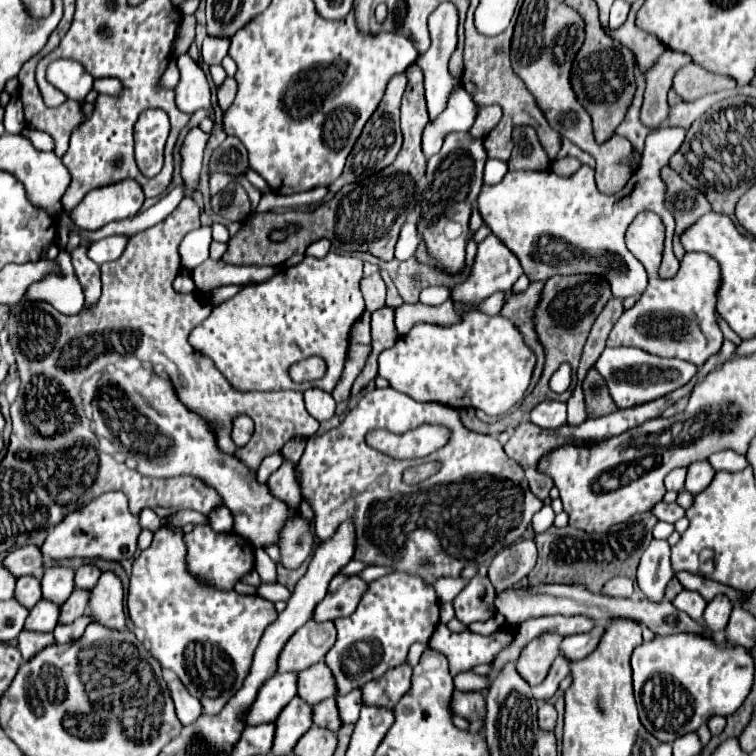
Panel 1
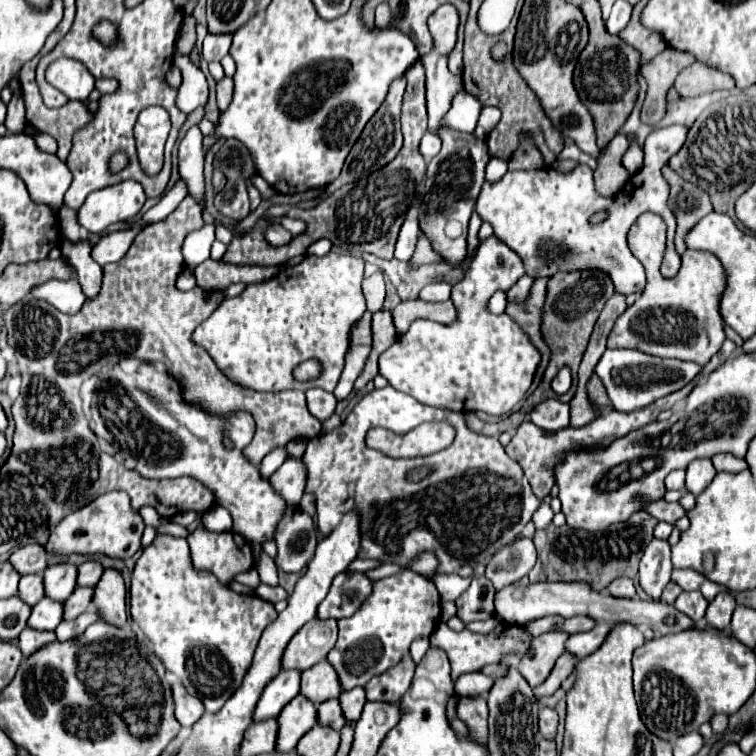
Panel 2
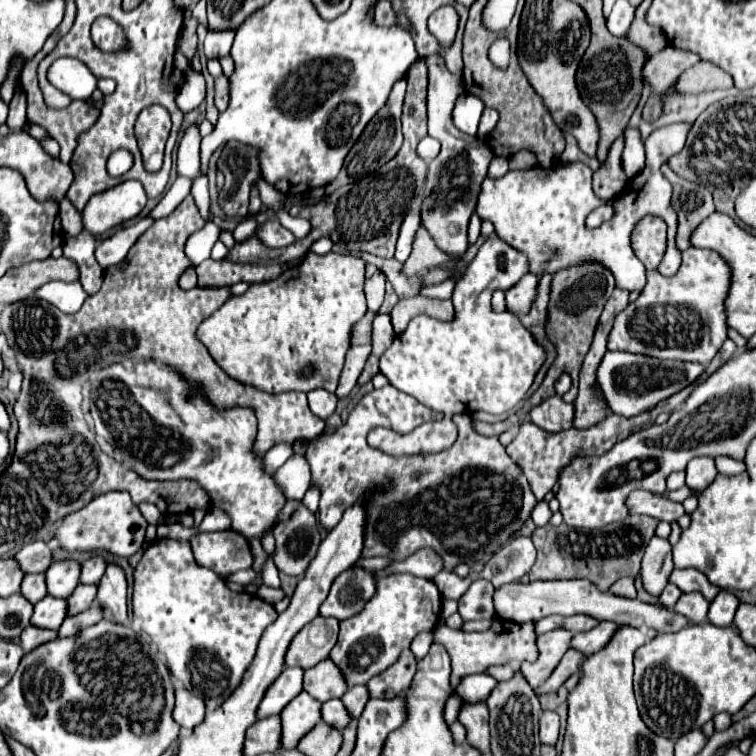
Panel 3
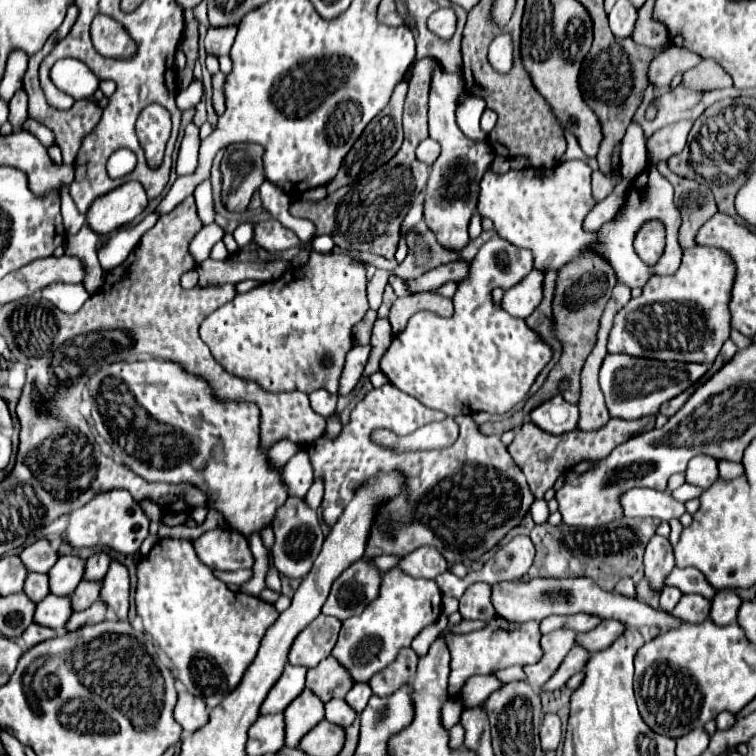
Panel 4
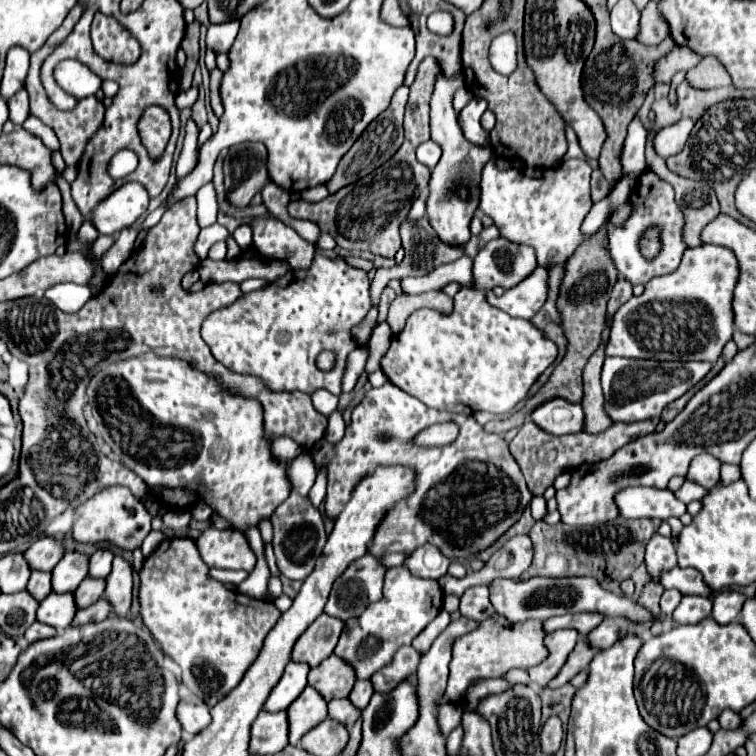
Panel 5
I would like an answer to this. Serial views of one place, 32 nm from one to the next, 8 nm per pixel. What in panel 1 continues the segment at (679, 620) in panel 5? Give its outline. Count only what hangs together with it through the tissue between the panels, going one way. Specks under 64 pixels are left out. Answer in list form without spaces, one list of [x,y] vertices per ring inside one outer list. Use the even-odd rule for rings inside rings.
[[[682,590],[674,600],[672,604],[686,612],[688,616],[692,616],[692,620],[702,620],[702,612],[706,608],[706,600],[698,594],[698,592],[692,592],[692,590]]]

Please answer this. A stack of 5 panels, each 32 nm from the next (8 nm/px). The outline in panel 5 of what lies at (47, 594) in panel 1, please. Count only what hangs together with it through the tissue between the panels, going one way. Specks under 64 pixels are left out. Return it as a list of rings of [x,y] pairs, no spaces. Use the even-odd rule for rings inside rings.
[[[78,552],[64,554],[64,558],[52,570],[52,592],[58,594],[74,592],[78,584],[86,578],[86,570],[88,570],[88,556]]]

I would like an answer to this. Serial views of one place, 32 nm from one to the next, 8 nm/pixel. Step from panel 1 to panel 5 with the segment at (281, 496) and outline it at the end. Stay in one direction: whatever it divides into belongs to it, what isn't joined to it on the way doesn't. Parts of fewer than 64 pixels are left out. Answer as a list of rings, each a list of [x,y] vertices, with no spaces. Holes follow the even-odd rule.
[[[300,452],[296,458],[288,462],[288,482],[292,486],[292,492],[306,496],[314,480],[316,480],[316,468],[308,452]]]

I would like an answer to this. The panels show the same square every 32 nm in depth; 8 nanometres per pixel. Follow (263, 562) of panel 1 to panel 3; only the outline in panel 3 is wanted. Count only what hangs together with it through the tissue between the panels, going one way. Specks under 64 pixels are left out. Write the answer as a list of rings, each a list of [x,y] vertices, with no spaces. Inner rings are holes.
[[[266,558],[264,566],[262,566],[262,582],[266,586],[272,586],[272,588],[278,588],[280,586],[280,580],[278,580],[278,568],[274,566],[272,558]]]

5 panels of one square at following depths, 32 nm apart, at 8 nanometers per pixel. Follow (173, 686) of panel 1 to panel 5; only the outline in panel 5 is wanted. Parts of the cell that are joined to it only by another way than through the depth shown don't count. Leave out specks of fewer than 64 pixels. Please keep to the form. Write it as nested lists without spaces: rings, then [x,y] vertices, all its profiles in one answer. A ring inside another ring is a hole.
[[[192,698],[192,702],[180,700],[180,704],[176,708],[176,716],[178,716],[178,722],[182,724],[182,728],[190,734],[200,732],[212,720],[208,706],[202,700],[196,700],[196,698]]]

